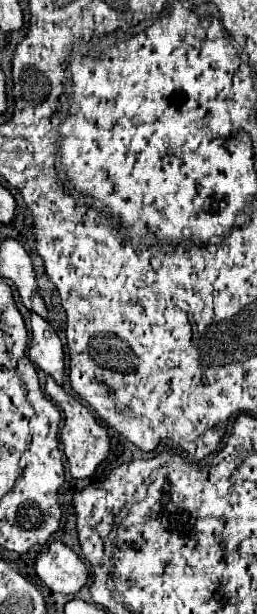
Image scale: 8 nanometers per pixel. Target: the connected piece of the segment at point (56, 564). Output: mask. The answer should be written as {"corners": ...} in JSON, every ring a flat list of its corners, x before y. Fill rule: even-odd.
{"corners":[[61,541,51,543,47,551,37,555,35,571,51,591,65,595,77,595,89,575,81,557]]}

